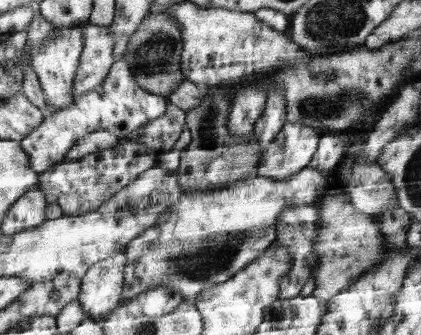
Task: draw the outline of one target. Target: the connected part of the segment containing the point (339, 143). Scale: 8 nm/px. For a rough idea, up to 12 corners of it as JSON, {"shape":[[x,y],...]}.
{"shape":[[322,134],[309,167],[333,172],[348,145],[346,134]]}

